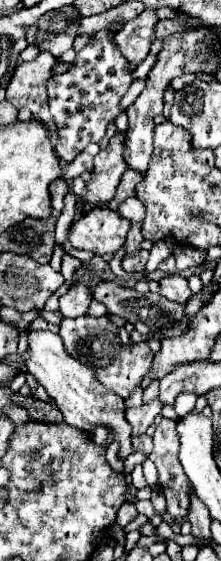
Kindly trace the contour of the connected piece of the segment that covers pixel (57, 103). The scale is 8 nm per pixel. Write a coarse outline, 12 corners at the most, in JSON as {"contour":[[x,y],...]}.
{"contour":[[97,31],[73,67],[47,81],[71,163],[123,113],[135,67]]}

